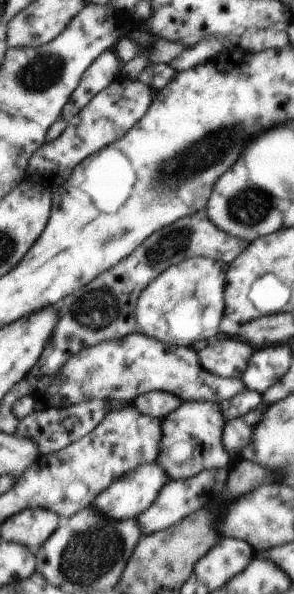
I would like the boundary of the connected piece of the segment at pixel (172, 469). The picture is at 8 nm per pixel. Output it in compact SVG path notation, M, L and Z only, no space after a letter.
M183 402L164 423L165 437L161 443L158 463L166 470L170 480L185 480L204 470L228 469L231 457L222 441L224 416L214 402Z

